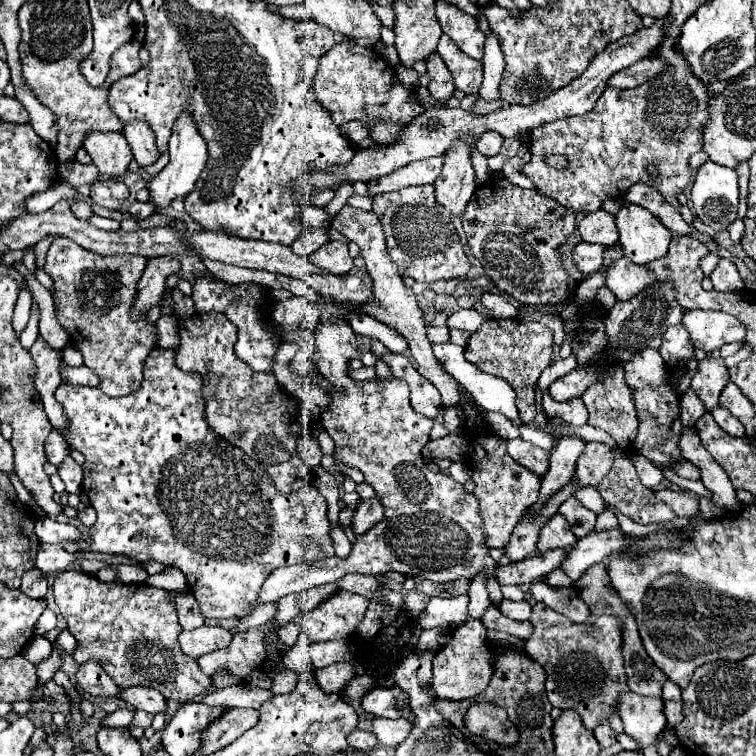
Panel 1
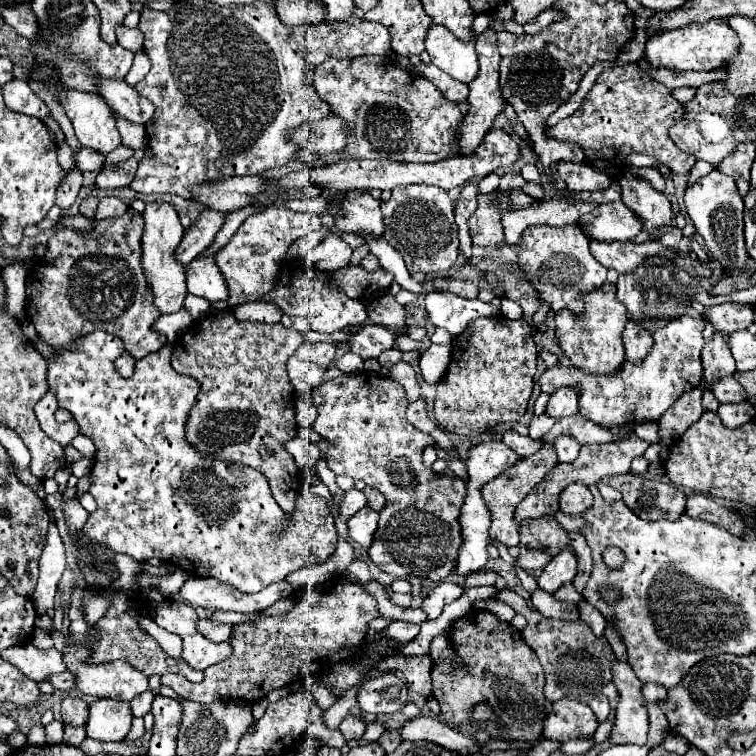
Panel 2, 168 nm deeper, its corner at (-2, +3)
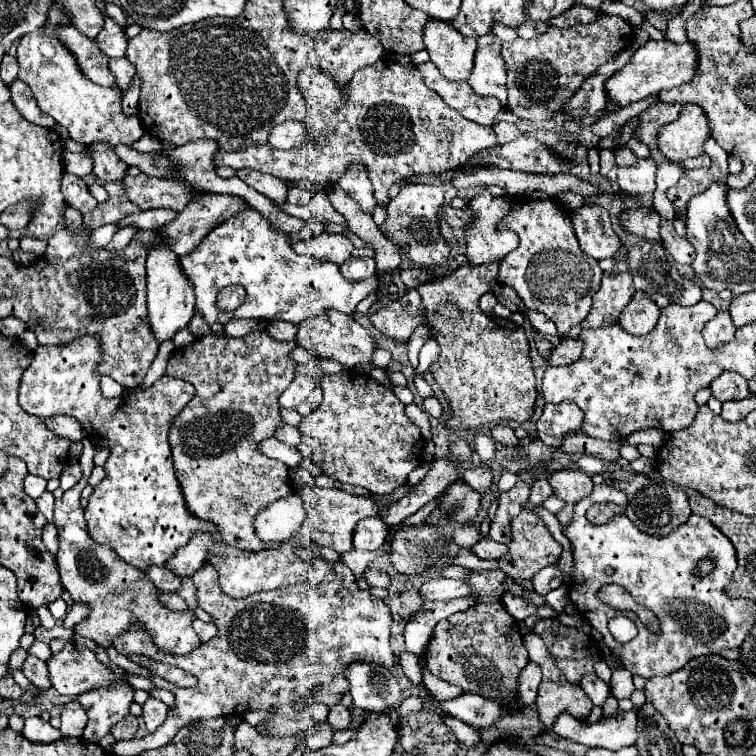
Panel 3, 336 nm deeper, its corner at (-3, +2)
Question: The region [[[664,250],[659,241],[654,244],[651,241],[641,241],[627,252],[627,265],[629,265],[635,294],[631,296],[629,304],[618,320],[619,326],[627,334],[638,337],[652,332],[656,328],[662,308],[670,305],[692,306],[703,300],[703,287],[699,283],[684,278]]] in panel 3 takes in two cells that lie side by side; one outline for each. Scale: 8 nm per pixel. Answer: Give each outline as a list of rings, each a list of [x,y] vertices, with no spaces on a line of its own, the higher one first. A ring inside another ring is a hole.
[[[641,241],[636,244],[629,252],[627,252],[627,260],[629,265],[629,274],[633,280],[635,291],[647,294],[659,309],[670,305],[692,306],[702,299],[703,287],[699,283],[694,283],[688,278],[684,278],[674,262],[668,256],[667,251],[661,243],[651,241]]]
[[[635,291],[629,304],[622,311],[618,324],[627,334],[642,336],[656,328],[661,309],[656,306],[647,294]]]

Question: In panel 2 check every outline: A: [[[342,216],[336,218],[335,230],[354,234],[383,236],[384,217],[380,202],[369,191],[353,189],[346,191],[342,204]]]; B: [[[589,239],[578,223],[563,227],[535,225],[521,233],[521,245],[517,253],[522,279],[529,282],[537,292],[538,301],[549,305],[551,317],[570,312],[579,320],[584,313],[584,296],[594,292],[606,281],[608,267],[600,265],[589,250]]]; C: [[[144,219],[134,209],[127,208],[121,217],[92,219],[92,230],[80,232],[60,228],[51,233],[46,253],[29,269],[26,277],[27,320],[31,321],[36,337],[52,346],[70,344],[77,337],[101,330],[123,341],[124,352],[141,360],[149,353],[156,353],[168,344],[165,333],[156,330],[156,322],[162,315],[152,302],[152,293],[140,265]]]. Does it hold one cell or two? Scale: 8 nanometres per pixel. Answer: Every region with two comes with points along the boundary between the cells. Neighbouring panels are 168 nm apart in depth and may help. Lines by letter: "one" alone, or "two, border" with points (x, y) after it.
A: one
B: one
C: one

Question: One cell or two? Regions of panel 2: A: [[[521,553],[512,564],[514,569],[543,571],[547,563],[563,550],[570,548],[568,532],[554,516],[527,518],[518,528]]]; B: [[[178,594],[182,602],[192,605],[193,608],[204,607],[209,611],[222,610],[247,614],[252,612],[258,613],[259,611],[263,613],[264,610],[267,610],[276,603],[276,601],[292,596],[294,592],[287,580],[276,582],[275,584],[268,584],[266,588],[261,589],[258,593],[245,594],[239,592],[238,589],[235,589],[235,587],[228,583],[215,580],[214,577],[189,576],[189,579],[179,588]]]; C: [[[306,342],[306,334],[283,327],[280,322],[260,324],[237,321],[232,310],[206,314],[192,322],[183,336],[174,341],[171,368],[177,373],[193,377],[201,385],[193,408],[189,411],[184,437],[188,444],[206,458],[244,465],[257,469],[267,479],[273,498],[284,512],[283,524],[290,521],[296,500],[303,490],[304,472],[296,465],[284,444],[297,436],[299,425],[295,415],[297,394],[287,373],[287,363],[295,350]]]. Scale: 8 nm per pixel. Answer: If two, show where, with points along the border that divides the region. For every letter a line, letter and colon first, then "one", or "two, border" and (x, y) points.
A: one
B: one
C: one

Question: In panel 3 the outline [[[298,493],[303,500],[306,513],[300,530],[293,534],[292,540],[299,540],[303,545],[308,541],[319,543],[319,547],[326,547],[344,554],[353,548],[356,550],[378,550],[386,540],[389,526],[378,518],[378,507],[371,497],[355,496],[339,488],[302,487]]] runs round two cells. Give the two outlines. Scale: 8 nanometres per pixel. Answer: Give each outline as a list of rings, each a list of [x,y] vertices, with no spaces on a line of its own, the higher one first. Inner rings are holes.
[[[302,487],[298,493],[303,500],[303,507],[306,513],[304,523],[300,530],[293,534],[292,540],[299,540],[303,545],[308,541],[319,543],[319,547],[326,547],[344,554],[353,549],[353,532],[356,524],[363,521],[363,518],[376,517],[379,515],[378,507],[371,497],[355,496],[339,488]]]
[[[378,515],[376,517],[363,518],[356,524],[353,532],[353,548],[356,550],[378,550],[386,540],[389,526],[386,526]]]

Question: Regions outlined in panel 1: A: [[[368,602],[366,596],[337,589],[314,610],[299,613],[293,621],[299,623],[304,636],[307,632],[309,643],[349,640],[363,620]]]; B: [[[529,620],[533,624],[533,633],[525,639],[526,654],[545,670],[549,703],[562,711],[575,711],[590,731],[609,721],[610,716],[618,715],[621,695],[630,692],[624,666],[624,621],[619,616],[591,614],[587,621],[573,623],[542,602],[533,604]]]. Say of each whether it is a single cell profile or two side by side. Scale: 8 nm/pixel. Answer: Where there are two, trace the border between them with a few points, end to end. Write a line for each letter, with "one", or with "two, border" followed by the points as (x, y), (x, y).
A: one
B: one

